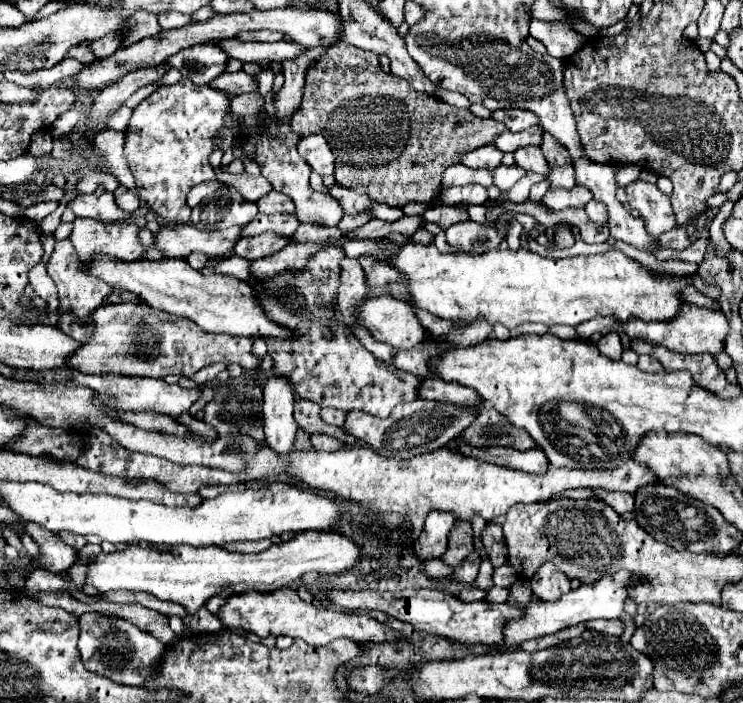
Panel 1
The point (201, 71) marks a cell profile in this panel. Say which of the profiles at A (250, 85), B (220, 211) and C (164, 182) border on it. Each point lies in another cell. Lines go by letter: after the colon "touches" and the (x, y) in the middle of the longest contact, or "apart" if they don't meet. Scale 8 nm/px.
A: touches (215, 78)
B: apart
C: touches (195, 82)

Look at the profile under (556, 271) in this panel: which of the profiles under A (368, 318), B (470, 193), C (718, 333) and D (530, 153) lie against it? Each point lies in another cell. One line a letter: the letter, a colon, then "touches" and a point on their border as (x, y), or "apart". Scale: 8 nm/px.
A: touches (401, 299)
B: apart
C: touches (657, 320)
D: apart

